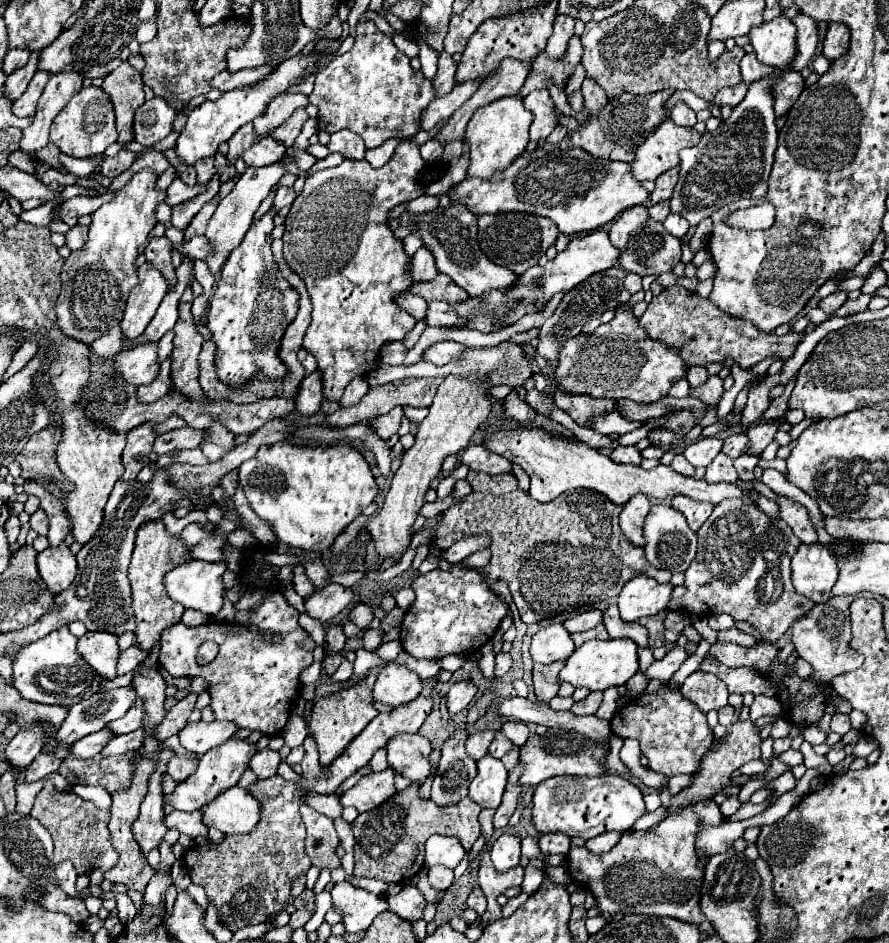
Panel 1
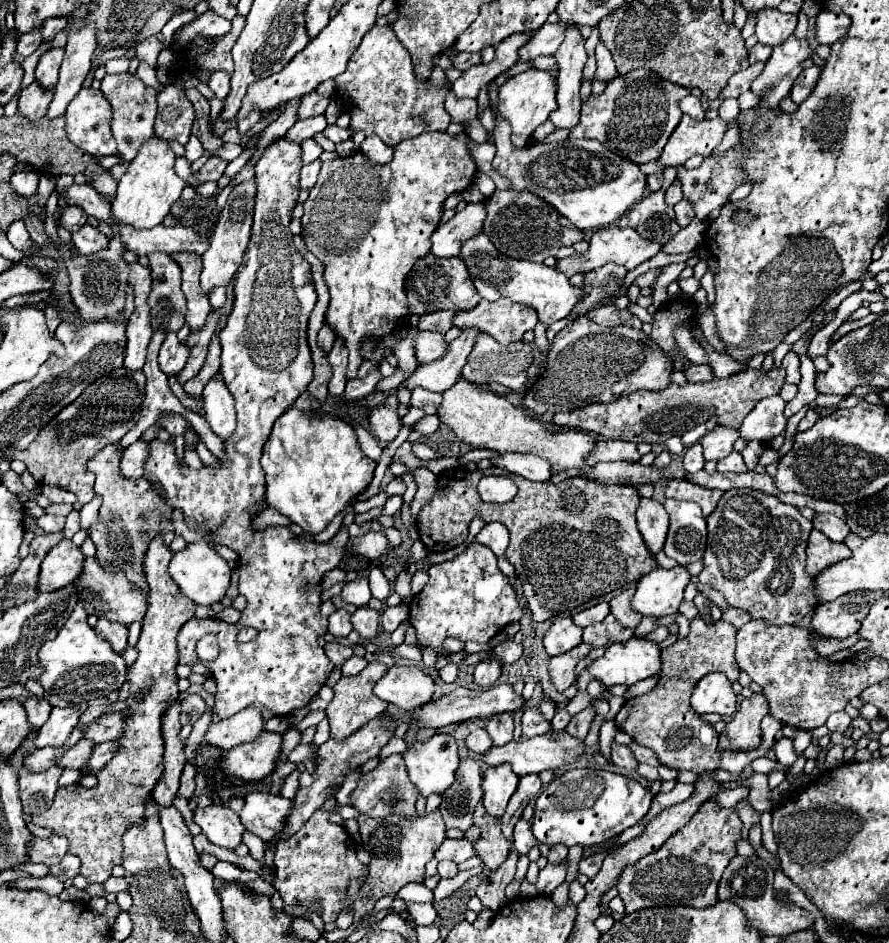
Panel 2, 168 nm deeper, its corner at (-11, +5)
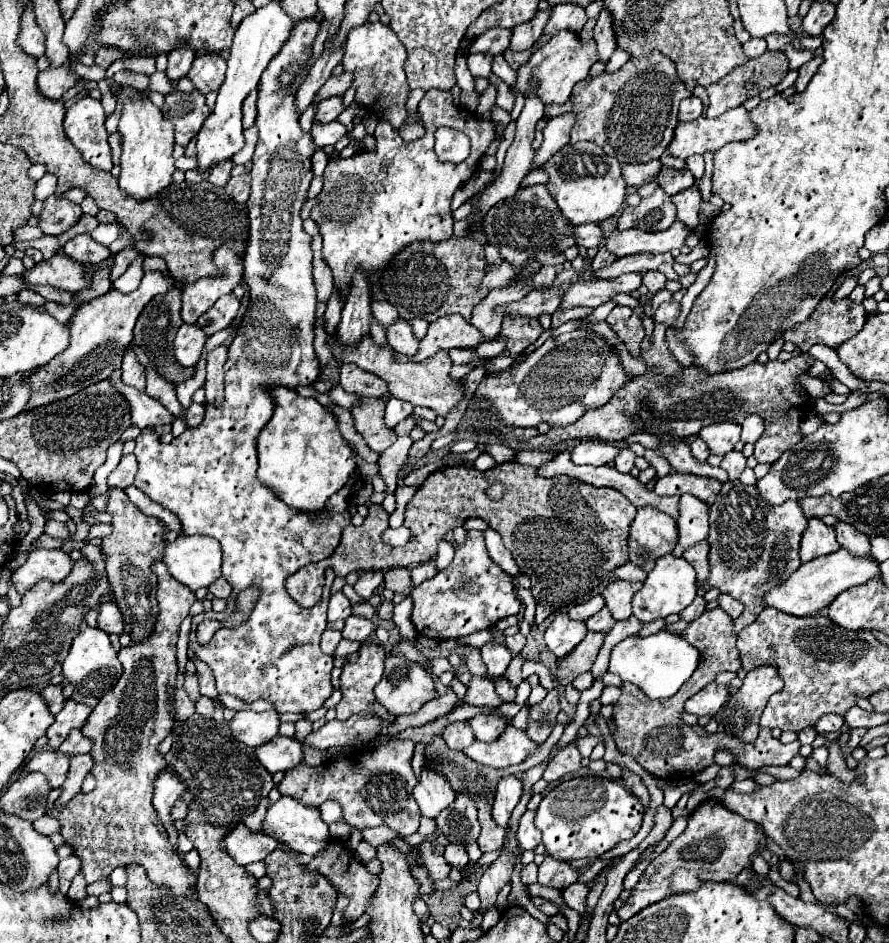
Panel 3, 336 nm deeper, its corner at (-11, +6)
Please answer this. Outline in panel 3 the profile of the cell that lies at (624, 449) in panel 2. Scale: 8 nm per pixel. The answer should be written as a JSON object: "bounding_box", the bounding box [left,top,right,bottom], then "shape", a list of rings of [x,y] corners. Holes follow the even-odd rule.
{"bounding_box":[570,439,618,465],"shape":[[[586,439],[580,441],[572,451],[570,451],[570,459],[576,465],[606,465],[610,461],[614,461],[618,453],[618,447],[614,447],[612,443],[604,443],[600,439]]]}

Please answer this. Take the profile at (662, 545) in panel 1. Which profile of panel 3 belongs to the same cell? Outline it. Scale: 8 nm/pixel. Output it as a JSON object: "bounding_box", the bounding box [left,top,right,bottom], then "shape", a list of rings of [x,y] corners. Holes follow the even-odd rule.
{"bounding_box":[674,495,708,557],"shape":[[[694,495],[680,497],[680,519],[678,519],[678,545],[674,555],[680,557],[684,549],[692,547],[694,543],[706,539],[708,535],[708,505]]]}

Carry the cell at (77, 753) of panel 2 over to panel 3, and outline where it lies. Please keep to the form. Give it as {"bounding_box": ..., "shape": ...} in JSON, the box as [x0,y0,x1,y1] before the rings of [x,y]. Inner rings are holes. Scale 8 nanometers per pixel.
{"bounding_box":[22,751,70,789],"shape":[[[42,751],[36,753],[26,765],[22,773],[42,773],[52,789],[58,789],[64,783],[64,777],[68,773],[70,757],[58,751]]]}

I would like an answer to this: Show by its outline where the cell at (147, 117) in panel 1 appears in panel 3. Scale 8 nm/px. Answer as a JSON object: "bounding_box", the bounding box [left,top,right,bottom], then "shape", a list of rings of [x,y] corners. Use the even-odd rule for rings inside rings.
{"bounding_box":[162,91,210,147],"shape":[[[174,91],[166,95],[162,113],[176,127],[176,143],[186,147],[198,135],[202,123],[210,115],[210,107],[206,105],[204,95],[200,91]]]}

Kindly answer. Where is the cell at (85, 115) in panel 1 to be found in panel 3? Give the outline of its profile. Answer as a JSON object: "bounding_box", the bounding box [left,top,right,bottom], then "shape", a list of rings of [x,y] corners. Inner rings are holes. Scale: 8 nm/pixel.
{"bounding_box":[64,97,112,169],"shape":[[[88,97],[78,99],[68,111],[64,119],[64,133],[72,141],[72,145],[82,153],[84,161],[102,169],[112,169],[108,133],[104,127],[106,115],[100,101]]]}

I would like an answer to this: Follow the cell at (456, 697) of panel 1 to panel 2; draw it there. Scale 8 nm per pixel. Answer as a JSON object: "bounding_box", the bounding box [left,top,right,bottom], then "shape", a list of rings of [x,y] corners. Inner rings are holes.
{"bounding_box":[474,658,500,690],"shape":[[[496,658],[488,660],[488,662],[480,662],[474,668],[474,684],[482,690],[492,688],[494,682],[498,680],[498,676],[500,676],[500,662]]]}

